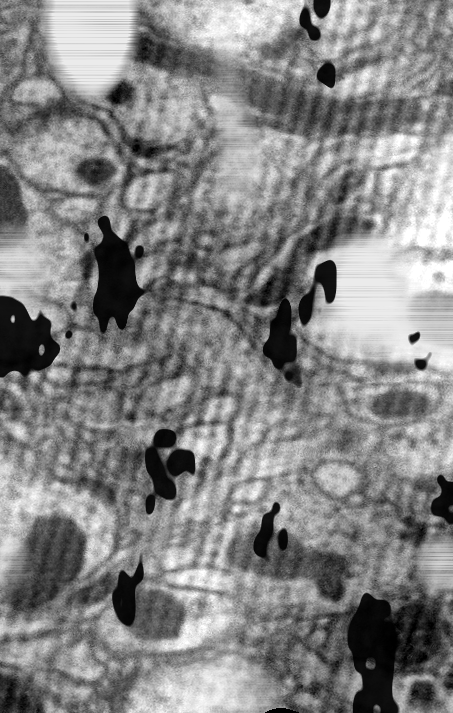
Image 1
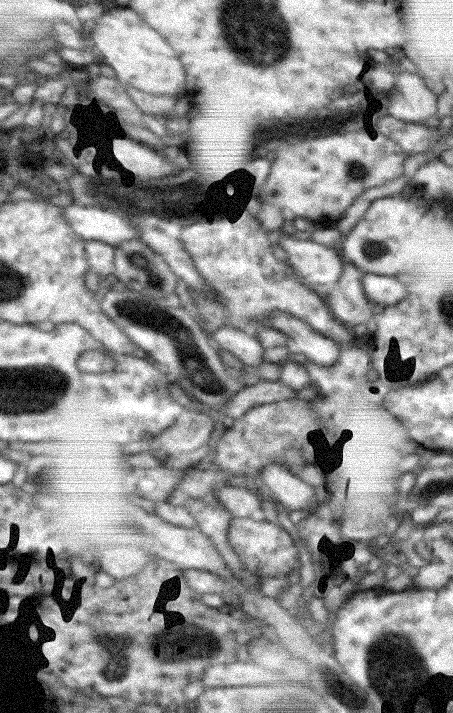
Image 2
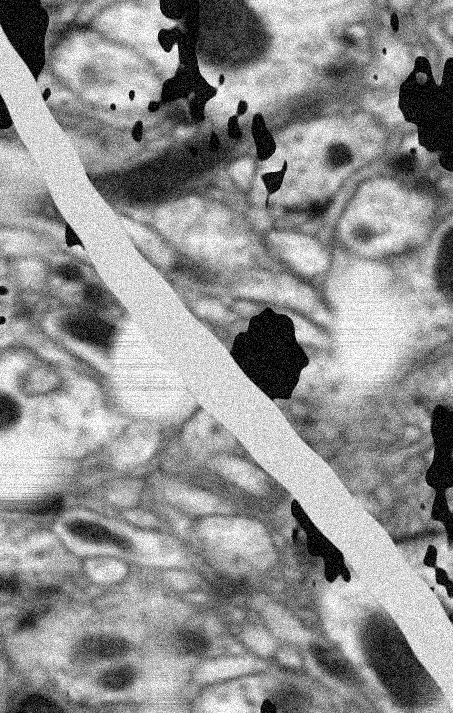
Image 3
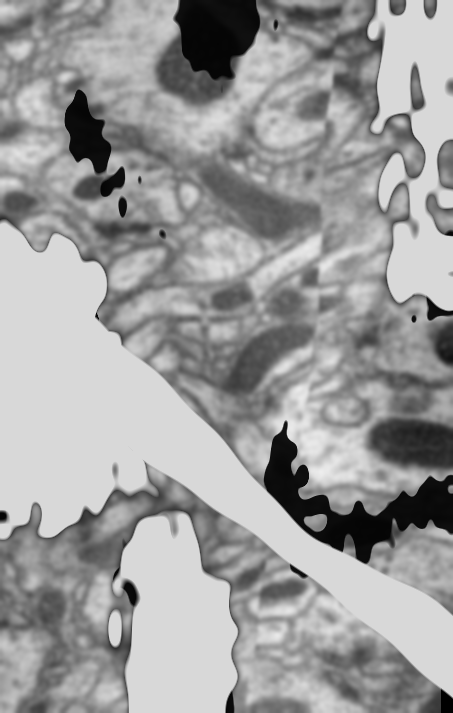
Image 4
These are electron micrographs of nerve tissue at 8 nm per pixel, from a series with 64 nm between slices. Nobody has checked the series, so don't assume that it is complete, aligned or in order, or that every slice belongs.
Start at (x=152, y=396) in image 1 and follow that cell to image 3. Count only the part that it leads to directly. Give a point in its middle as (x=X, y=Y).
(x=236, y=473)

